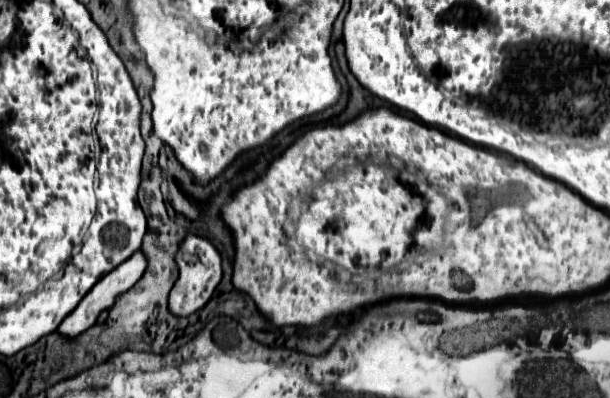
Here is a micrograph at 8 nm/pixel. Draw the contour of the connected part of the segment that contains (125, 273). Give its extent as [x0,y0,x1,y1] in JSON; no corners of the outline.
[58,251,148,339]

